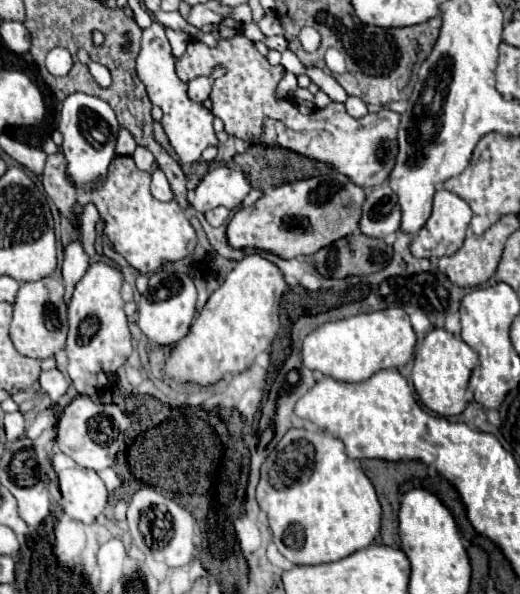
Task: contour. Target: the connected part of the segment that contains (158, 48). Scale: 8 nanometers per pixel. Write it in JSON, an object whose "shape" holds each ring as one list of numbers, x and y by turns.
{"shape":[[154,21,148,29,144,29,142,49,140,49,140,55,136,59,136,71,138,71,138,77,148,91,150,101,162,109,164,115,162,115,160,123,170,139,170,145,174,147,176,155,180,157,180,161,184,165,196,163,208,145,218,145,218,139,216,139,214,129,212,129,214,115,210,111,204,111,202,103,194,103,188,99,186,83,180,81,180,77,176,75,175,59,172,55,170,41,164,33,164,25,160,25,158,21]]}

